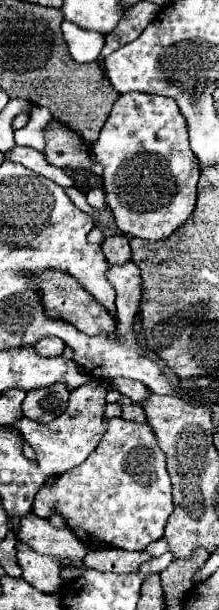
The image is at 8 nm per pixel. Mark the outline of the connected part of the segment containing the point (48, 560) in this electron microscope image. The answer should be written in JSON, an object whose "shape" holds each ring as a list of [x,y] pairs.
{"shape":[[[18,544],[18,564],[24,572],[24,580],[44,594],[54,594],[62,586],[60,578],[60,560],[56,556],[40,556],[24,544]]]}

